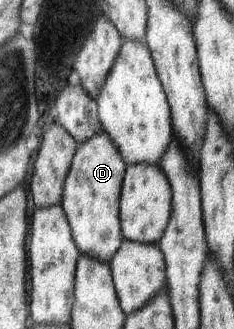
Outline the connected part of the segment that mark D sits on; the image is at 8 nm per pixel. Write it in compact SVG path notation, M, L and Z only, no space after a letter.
M103 130L97 133L95 137L79 143L78 154L75 155L70 175L67 177L62 207L67 213L67 219L70 220L71 229L73 229L75 243L79 245L81 257L87 253L89 257L101 259L105 263L110 263L115 258L115 253L123 244L122 220L120 219L120 203L122 202L123 179L126 178L127 161L123 159L123 153L115 145L111 135Z

